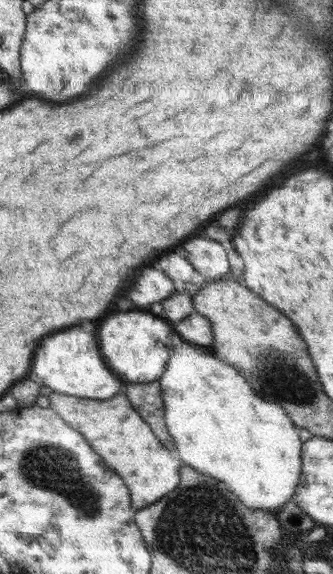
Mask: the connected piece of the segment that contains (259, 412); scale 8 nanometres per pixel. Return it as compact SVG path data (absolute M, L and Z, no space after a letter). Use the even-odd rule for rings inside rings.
M184 341L172 349L167 368L158 381L164 397L165 424L177 444L173 451L186 466L223 482L241 504L253 510L279 512L292 500L303 476L304 442L299 439L301 428L293 423L283 406L260 396L241 370L220 360L211 348Z

